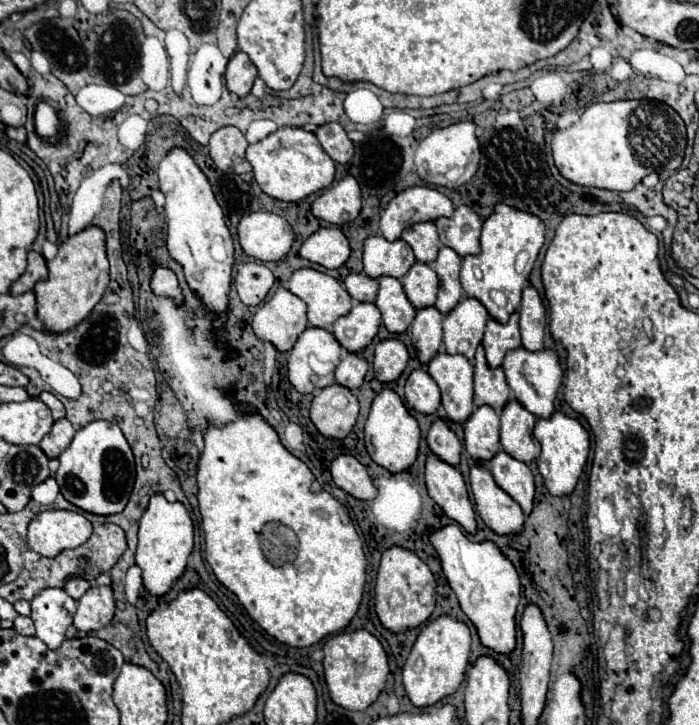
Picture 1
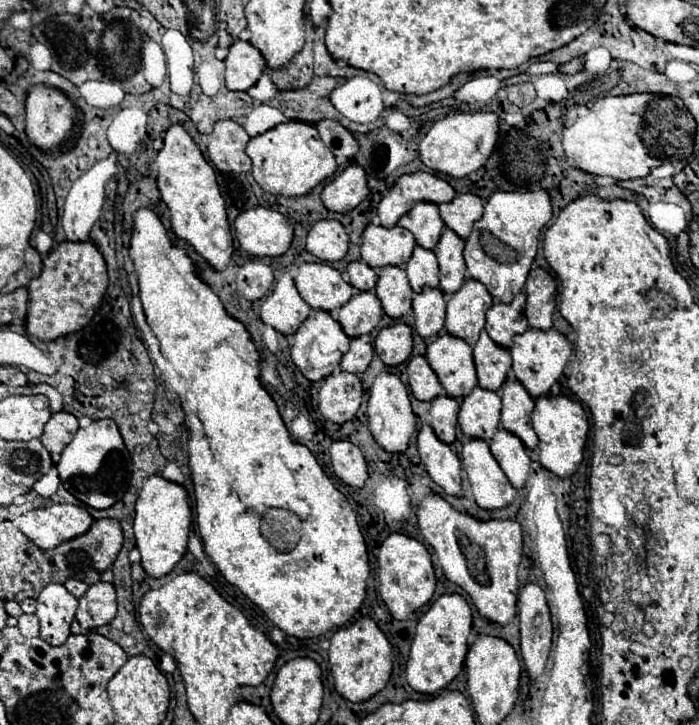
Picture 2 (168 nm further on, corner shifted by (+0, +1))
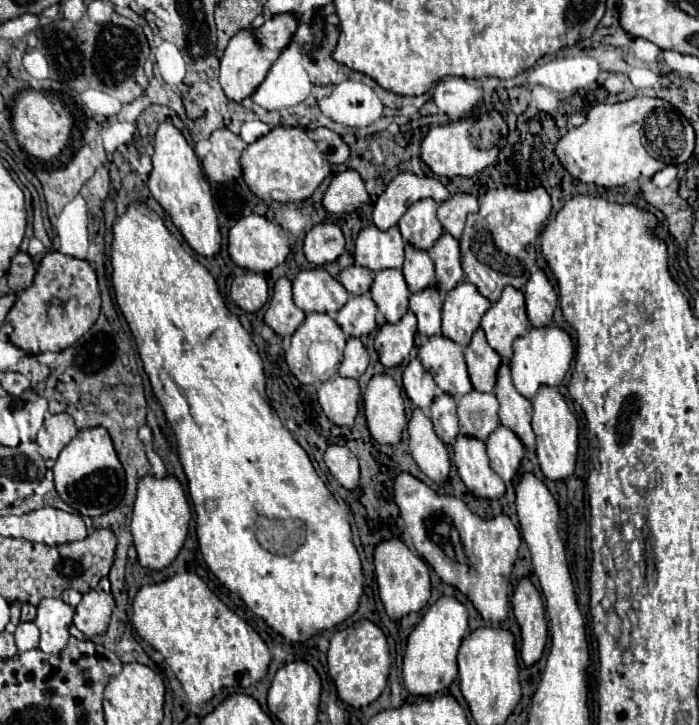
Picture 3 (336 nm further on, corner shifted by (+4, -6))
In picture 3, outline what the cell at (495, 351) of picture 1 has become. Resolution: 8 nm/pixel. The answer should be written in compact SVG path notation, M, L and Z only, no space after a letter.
M507 285L503 289L501 299L497 303L493 303L489 307L489 311L483 315L481 327L487 335L489 345L505 361L509 361L513 355L513 349L511 349L513 341L517 337L521 337L529 327L523 291Z

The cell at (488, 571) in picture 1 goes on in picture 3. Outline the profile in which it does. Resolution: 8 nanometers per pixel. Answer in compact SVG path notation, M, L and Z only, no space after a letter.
M399 473L393 479L393 499L417 553L433 567L441 581L463 591L485 621L505 621L509 615L505 575L511 575L521 545L521 535L511 519L507 515L481 519L463 499L439 495L411 473Z

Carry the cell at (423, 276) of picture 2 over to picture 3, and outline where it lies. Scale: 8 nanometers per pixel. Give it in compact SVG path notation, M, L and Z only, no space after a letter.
M405 243L403 275L405 275L405 281L407 281L411 293L417 293L417 291L433 285L435 269L433 269L433 261L431 261L429 253L423 249L413 249L413 245Z

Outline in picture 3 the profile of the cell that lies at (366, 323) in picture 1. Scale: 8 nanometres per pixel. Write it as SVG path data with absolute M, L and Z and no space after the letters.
M351 295L349 301L339 309L335 321L349 337L365 337L377 327L375 313L377 313L377 305L373 303L371 297Z

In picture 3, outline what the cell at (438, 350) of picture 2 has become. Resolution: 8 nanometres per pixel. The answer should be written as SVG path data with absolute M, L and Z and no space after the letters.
M443 335L427 337L419 347L419 361L445 393L463 397L473 389L463 359L463 347L455 341L449 341Z

